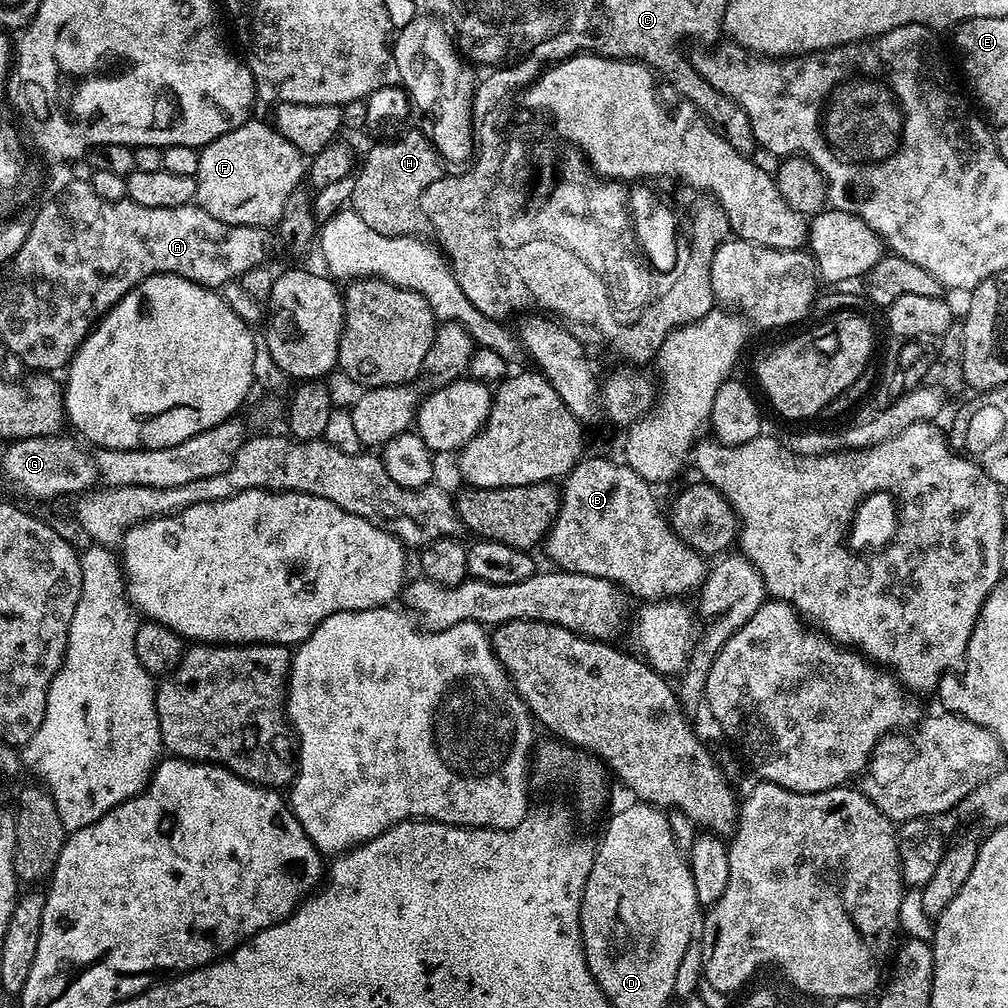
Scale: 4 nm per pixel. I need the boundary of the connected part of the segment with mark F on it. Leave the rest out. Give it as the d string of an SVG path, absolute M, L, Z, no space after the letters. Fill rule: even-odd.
M249 118L245 124L238 126L233 132L214 138L214 142L205 144L199 149L198 170L196 171L195 203L206 214L218 218L218 222L237 224L238 226L254 226L255 228L271 229L279 225L282 210L286 206L286 198L301 187L306 176L306 157L271 123L263 124L257 118Z

